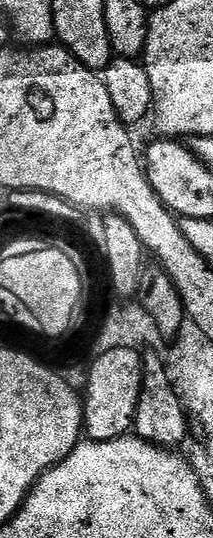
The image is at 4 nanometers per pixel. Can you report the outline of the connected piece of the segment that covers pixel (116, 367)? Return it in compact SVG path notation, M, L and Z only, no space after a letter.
M133 347L112 349L97 355L94 365L88 366L88 390L83 395L83 429L88 440L113 441L126 436L133 429L143 376L143 357L137 351Z

